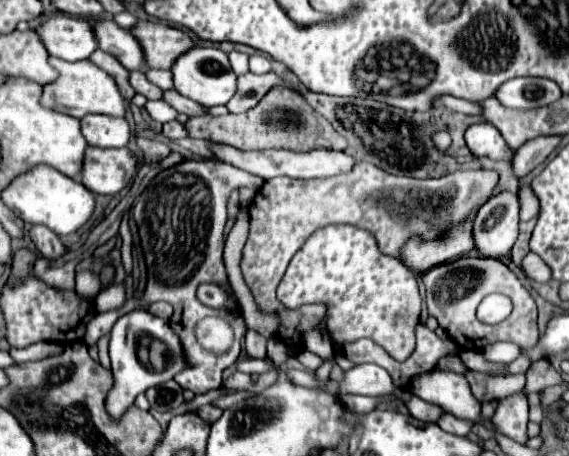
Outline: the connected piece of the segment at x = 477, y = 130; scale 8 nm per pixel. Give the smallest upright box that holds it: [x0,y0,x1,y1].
[466,123,508,161]

